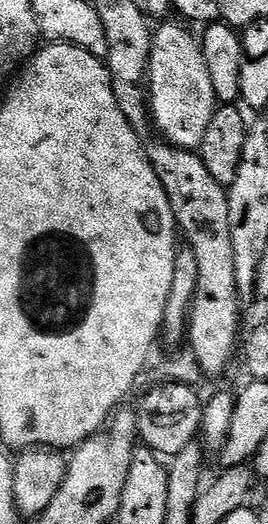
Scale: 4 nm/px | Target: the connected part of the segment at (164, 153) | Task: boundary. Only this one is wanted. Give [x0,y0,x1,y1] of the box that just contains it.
[146,139,242,378]

